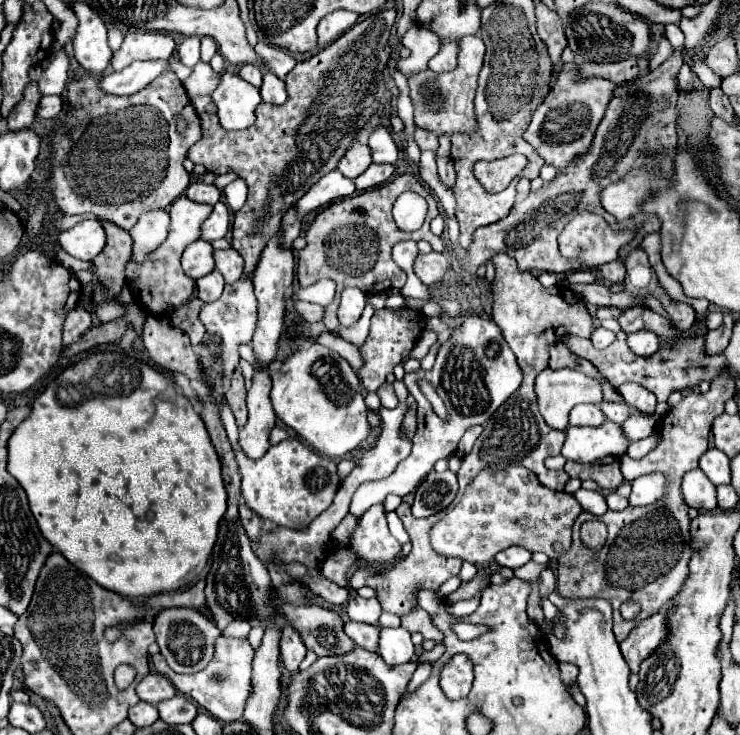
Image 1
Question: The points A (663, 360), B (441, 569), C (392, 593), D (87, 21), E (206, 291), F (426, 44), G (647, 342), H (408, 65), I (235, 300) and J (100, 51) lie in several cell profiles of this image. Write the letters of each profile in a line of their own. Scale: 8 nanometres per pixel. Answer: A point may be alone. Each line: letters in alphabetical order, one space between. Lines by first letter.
A
B C
D J
E
F H
G
I

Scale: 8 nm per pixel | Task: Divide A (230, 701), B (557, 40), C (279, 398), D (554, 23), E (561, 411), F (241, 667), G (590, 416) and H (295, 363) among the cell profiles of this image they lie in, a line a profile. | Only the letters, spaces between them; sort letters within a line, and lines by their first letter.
A F
B D
C H
E
G

